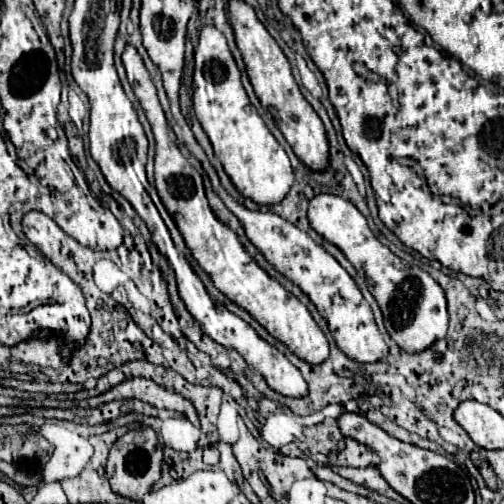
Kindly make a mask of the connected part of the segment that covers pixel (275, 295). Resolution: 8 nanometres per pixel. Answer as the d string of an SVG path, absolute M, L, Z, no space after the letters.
M126 45L124 55L122 55L128 81L134 89L134 95L138 97L148 123L154 131L156 139L156 159L154 159L154 179L156 179L156 191L172 215L178 231L184 237L186 247L190 249L192 257L198 261L198 265L210 275L214 287L222 291L232 303L248 311L272 337L282 341L296 357L318 365L328 357L328 339L312 319L310 311L306 305L302 305L292 293L288 293L276 279L270 279L266 271L262 271L254 259L244 251L242 243L238 241L236 233L226 227L222 221L216 219L216 215L210 211L204 187L202 187L202 177L200 173L184 159L176 143L170 141L168 137L168 123L164 117L164 111L160 107L160 101L156 97L156 87L150 79L148 69L142 63L142 57L132 45Z

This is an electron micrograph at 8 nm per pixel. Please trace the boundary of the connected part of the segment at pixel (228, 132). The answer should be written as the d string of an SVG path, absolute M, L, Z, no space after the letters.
M204 27L200 31L194 61L194 111L216 157L224 165L224 171L234 187L244 197L258 205L276 205L276 201L282 201L288 195L294 181L290 159L268 131L258 111L252 107L242 87L240 69L228 49L226 37L216 27Z

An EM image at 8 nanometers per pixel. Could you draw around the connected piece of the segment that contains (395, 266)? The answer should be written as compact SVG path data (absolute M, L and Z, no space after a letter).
M320 193L320 195L316 195L310 201L308 219L310 219L312 229L318 235L322 235L328 243L336 245L346 255L346 259L352 265L362 265L362 269L366 273L366 279L372 279L372 295L374 295L374 299L378 301L378 305L380 305L380 309L384 313L386 331L398 343L400 349L404 349L406 353L420 353L420 351L432 347L438 339L444 339L444 335L448 331L448 311L446 311L446 297L444 297L442 287L426 271L422 271L416 265L406 265L388 247L384 247L376 239L376 235L370 231L366 217L356 209L356 205L352 205L350 201L342 199L340 195L324 195L324 193Z

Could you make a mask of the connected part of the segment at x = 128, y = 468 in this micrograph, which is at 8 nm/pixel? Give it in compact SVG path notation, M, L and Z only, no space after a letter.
M142 427L138 431L128 431L124 437L120 437L114 443L106 465L106 475L116 495L128 497L132 501L142 501L142 497L160 479L160 469L162 469L162 449L158 445L156 433L150 427Z

